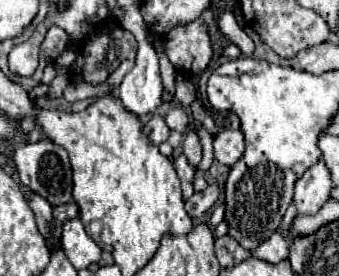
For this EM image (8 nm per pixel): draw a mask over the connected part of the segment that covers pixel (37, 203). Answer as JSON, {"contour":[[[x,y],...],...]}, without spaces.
{"contour":[[[32,194],[32,196],[28,198],[28,204],[30,204],[32,212],[36,214],[38,230],[40,230],[40,234],[46,238],[46,242],[50,244],[50,248],[54,248],[54,250],[60,248],[58,240],[52,240],[52,236],[48,234],[48,226],[50,226],[50,220],[52,220],[52,206],[50,206],[42,196],[38,196],[38,194]]]}

